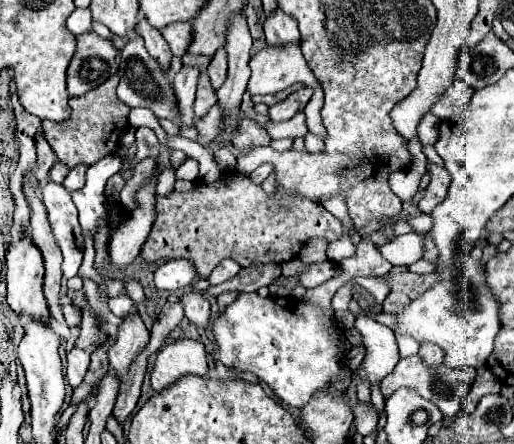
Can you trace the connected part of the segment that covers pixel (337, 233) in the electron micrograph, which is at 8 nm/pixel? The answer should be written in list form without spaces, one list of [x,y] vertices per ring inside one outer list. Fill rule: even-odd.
[[[225,170],[219,180],[211,184],[199,180],[189,192],[171,192],[167,196],[157,196],[155,212],[157,214],[153,228],[141,248],[143,260],[153,264],[159,260],[189,258],[199,274],[211,274],[223,258],[231,258],[241,266],[249,266],[253,262],[283,264],[293,260],[299,254],[301,246],[311,238],[339,240],[343,236],[341,220],[327,212],[321,204],[315,204],[301,196],[281,196],[279,192],[269,196],[259,184],[251,182],[247,176],[239,176],[233,170]]]

